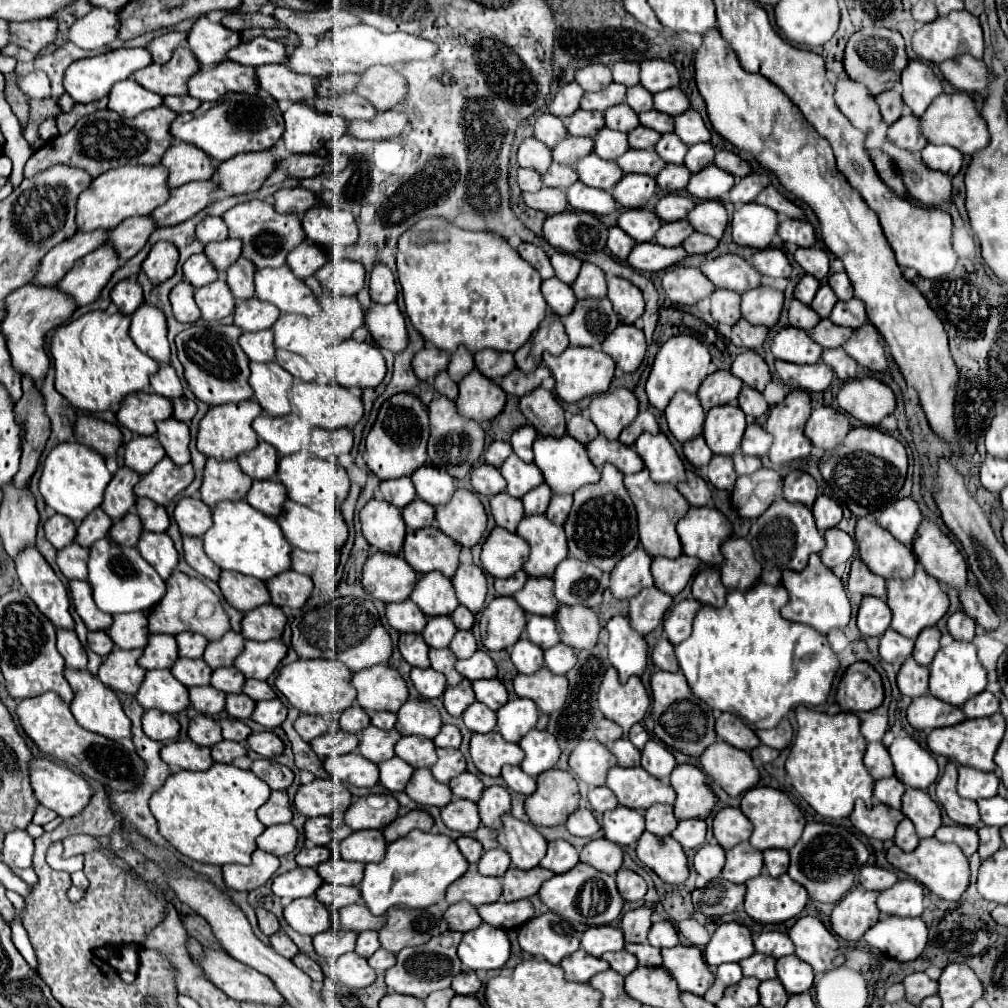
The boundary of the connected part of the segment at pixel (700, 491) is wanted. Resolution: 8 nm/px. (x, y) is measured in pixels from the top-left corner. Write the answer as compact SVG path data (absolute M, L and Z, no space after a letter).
M693 471L687 473L687 481L679 483L677 489L693 507L703 507L703 505L707 505L711 501L709 485L699 475L695 475Z

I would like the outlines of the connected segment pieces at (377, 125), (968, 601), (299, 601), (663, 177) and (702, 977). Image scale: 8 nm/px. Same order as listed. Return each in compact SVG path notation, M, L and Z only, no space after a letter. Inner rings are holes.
M391 109L385 113L377 113L369 121L351 121L349 123L349 135L357 139L391 139L403 133L403 129L409 125L409 117L399 109Z
M965 587L961 593L961 605L969 617L975 619L977 625L981 625L985 631L995 631L999 627L999 617L993 611L993 607L987 603L987 599L979 593L975 587Z
M285 571L273 579L269 579L267 589L271 593L271 603L277 607L303 607L313 591L313 581L309 575L301 575L295 571Z
M665 165L665 169L655 179L665 191L679 191L687 187L689 175L691 171L685 165Z
M677 945L671 949L661 949L663 967L677 979L681 991L695 993L699 997L713 985L715 975L709 971L703 953L693 945Z

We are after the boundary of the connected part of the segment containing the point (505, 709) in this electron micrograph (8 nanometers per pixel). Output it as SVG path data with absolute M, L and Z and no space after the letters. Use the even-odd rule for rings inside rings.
M511 699L497 711L497 731L505 741L519 743L537 723L537 705L529 699Z

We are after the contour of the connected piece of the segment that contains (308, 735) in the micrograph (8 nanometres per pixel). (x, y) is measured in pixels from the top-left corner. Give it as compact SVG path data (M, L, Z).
M299 715L299 719L295 721L295 729L297 729L297 733L301 735L301 739L303 741L311 741L311 739L315 739L315 737L319 737L319 735L323 735L323 733L327 733L327 723L325 723L325 719L323 717L319 717L319 715Z

